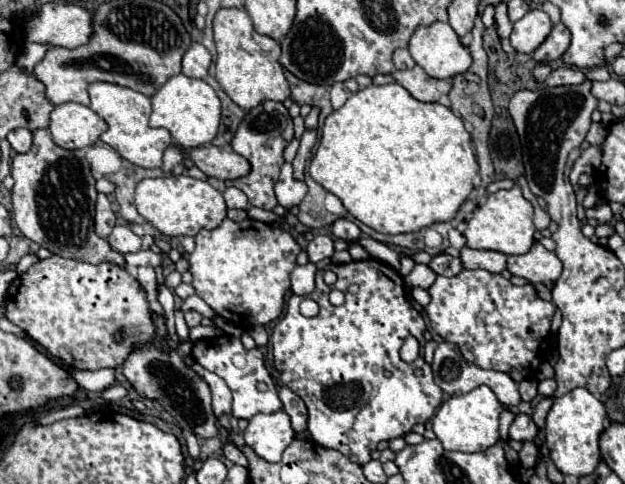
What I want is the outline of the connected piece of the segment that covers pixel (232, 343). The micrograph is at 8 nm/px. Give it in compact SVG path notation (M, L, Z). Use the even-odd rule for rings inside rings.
M221 335L221 337L193 343L191 357L203 369L219 375L227 383L227 387L233 393L233 415L237 419L251 419L257 413L275 413L283 407L279 401L279 395L277 395L277 387L275 387L269 371L265 369L263 355L257 347L245 349L237 337Z

